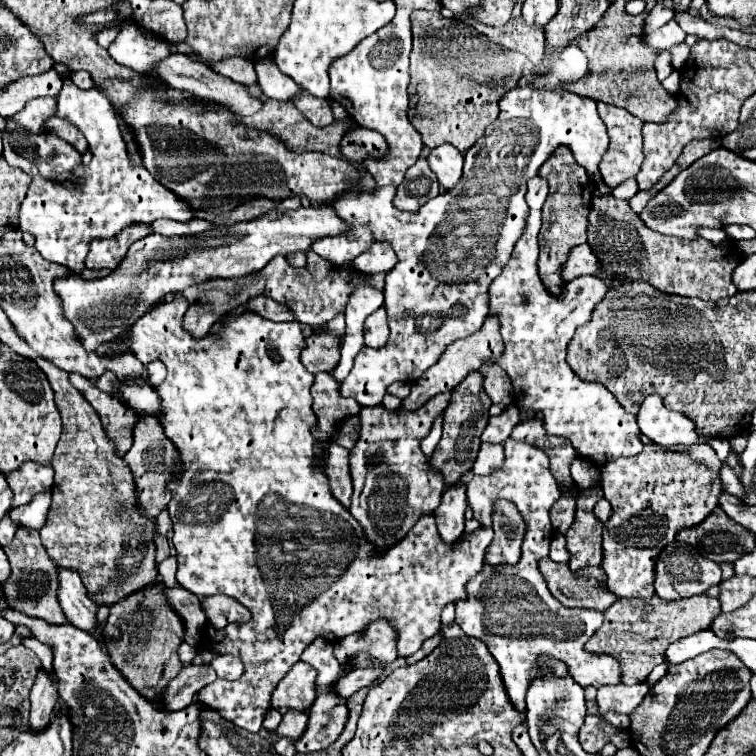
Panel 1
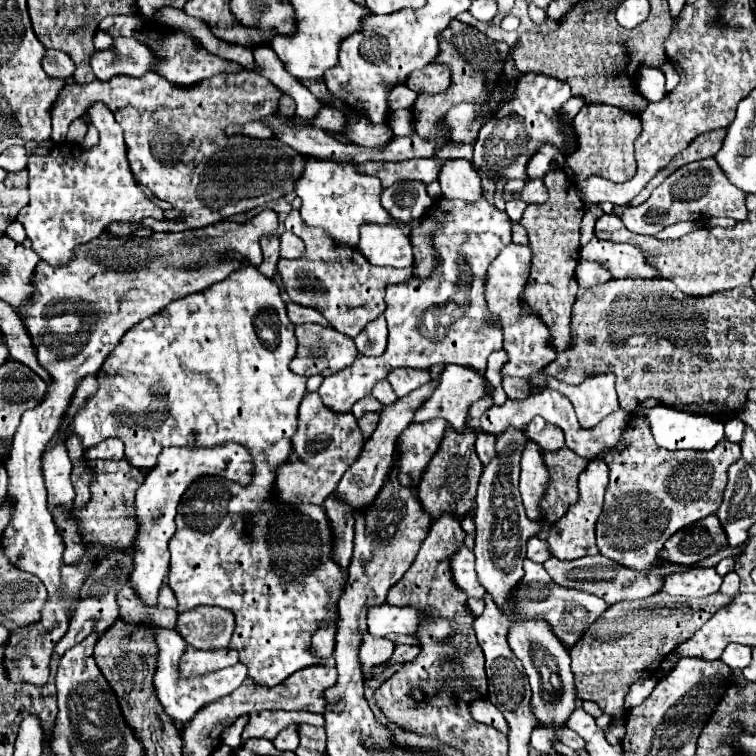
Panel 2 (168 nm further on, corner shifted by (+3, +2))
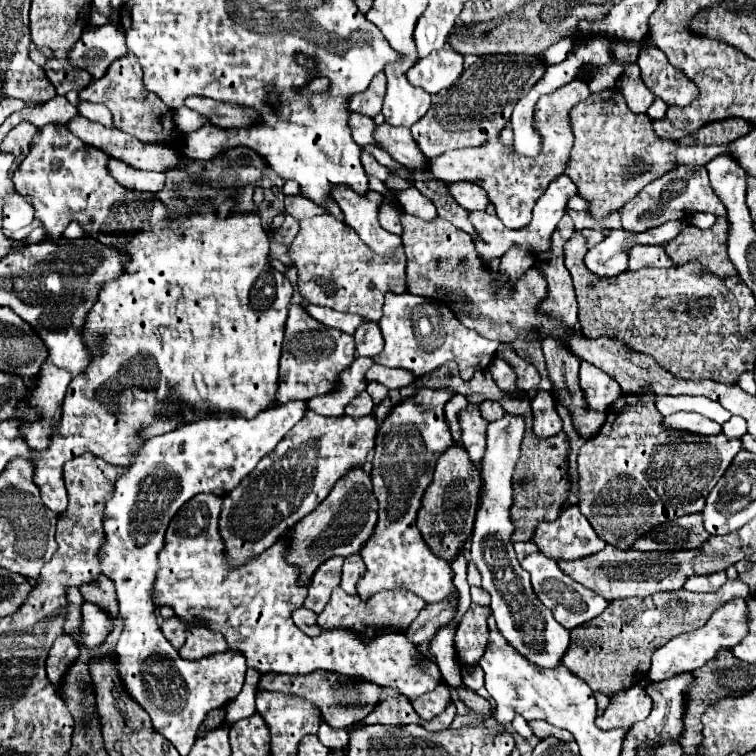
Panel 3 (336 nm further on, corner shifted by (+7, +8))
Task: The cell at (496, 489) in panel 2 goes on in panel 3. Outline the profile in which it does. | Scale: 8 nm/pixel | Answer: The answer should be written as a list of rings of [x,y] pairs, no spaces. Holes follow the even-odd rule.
[[[506,414],[504,418],[488,424],[488,448],[482,458],[482,502],[476,514],[474,532],[470,538],[470,556],[476,568],[482,574],[482,588],[492,596],[492,614],[496,618],[498,630],[502,636],[528,660],[540,668],[558,666],[564,652],[568,650],[570,632],[560,626],[552,612],[540,604],[538,596],[532,590],[530,576],[516,560],[516,552],[510,542],[512,522],[510,522],[510,504],[512,504],[512,472],[520,456],[520,444],[524,438],[524,420],[520,416]]]

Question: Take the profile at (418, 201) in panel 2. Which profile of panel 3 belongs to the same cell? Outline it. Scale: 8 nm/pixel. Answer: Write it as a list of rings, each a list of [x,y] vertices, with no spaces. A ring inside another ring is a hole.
[[[384,200],[384,204],[380,206],[380,224],[384,230],[392,232],[392,234],[402,234],[402,226],[400,226],[400,206],[398,204],[390,204],[388,200]]]

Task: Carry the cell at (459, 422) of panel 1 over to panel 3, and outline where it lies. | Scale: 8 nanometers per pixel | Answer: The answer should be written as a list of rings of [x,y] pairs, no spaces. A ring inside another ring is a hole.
[[[454,444],[440,456],[434,470],[434,480],[422,498],[422,508],[418,512],[418,530],[428,548],[448,564],[452,564],[452,560],[460,554],[472,534],[476,510],[480,506],[480,488],[480,470],[472,464],[472,460],[468,460],[468,454],[464,452],[464,448],[460,448],[460,444]]]

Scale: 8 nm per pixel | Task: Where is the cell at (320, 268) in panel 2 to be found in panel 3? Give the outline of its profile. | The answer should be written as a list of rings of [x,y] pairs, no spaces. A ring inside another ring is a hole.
[[[330,214],[306,218],[300,222],[300,234],[294,238],[290,254],[298,270],[298,288],[306,302],[326,306],[338,312],[368,316],[378,322],[382,316],[384,294],[406,292],[406,254],[404,248],[390,256],[378,256],[356,234],[354,228]]]

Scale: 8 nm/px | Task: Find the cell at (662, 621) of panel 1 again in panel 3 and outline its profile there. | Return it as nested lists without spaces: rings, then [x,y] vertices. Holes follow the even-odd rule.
[[[738,578],[730,580],[716,594],[692,594],[688,590],[680,592],[658,592],[648,598],[620,598],[612,600],[596,620],[584,624],[584,628],[574,628],[570,648],[566,650],[562,664],[582,678],[594,692],[614,694],[642,682],[650,670],[650,658],[654,650],[664,646],[674,636],[684,632],[694,632],[702,628],[712,612],[736,596],[746,598],[750,588]]]

